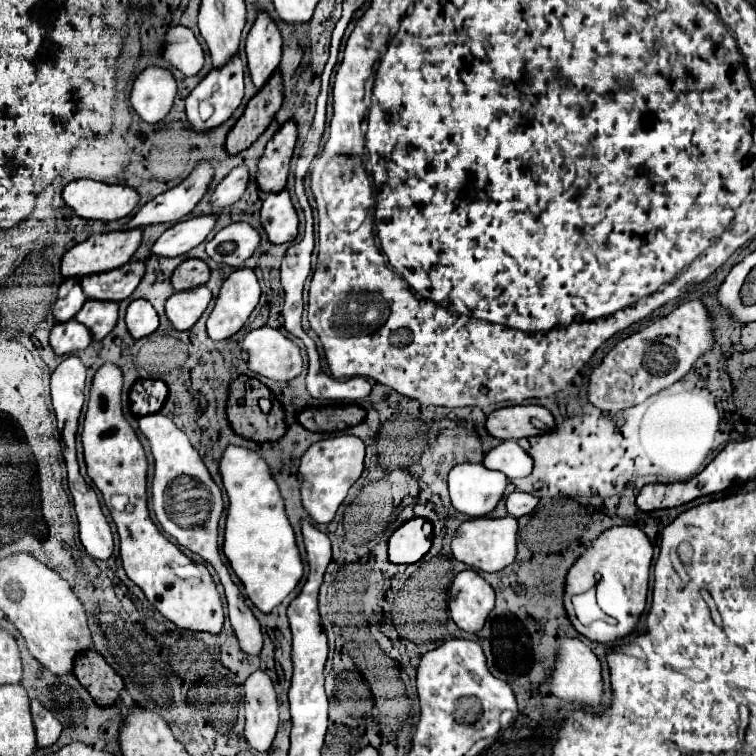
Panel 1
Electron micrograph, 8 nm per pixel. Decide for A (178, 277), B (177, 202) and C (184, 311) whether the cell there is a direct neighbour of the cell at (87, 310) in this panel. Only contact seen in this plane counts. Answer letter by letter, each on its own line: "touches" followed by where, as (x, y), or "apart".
A: apart
B: apart
C: apart

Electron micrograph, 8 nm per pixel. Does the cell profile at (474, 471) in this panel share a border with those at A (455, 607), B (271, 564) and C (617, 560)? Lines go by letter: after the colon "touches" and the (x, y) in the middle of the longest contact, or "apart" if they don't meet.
A: apart
B: apart
C: apart

